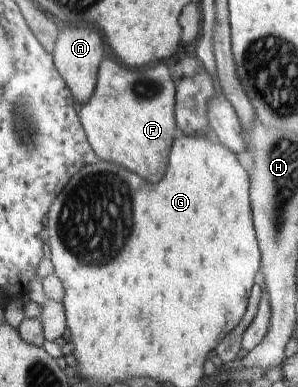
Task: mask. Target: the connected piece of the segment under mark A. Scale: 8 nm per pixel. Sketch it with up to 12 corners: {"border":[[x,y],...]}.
{"border":[[65,28],[55,68],[80,104],[95,92],[105,48],[97,28]]}

